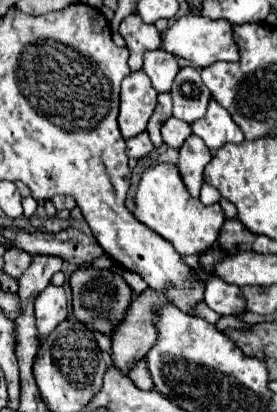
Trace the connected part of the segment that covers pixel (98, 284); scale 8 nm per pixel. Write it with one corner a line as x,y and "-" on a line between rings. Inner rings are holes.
87,266
87,268
77,268
71,274
69,282
71,282
71,290
73,290
75,318
83,324
89,324
97,332
111,336
113,328
117,328
117,324
121,324
121,320
125,318
125,312
129,310
131,300
133,300
133,290
125,282
125,278
107,268
101,270
95,266

